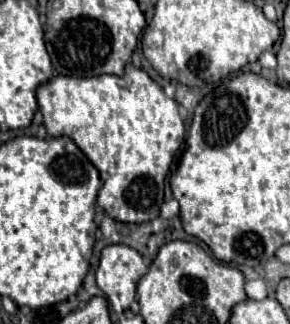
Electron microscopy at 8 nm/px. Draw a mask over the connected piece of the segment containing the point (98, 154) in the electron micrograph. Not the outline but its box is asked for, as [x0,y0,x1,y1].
[37,50,194,222]

